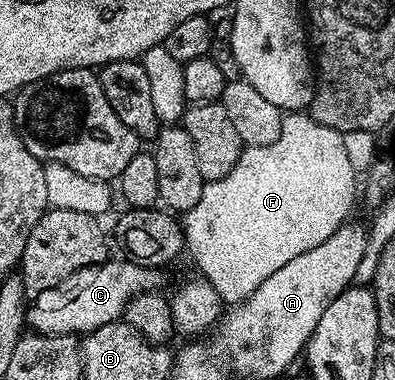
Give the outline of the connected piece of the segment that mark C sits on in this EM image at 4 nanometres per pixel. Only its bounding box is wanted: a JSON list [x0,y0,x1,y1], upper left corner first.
[26,257,165,337]

